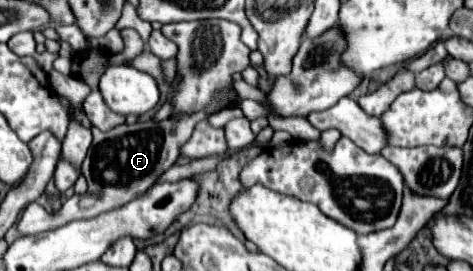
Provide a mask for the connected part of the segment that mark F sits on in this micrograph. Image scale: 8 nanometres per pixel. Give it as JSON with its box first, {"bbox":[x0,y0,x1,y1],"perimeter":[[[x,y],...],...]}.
{"bbox":[18,109,208,235],"perimeter":[[[200,109],[194,113],[178,113],[160,123],[146,121],[146,123],[134,123],[134,125],[118,125],[104,133],[100,129],[92,129],[94,141],[82,163],[82,175],[88,179],[88,191],[84,195],[74,195],[68,201],[64,201],[58,213],[48,213],[42,205],[30,203],[18,221],[18,231],[22,235],[36,235],[42,231],[52,231],[74,219],[90,219],[100,213],[112,211],[124,205],[126,201],[132,201],[138,193],[144,193],[150,185],[154,185],[156,179],[168,167],[174,165],[174,161],[180,155],[180,147],[192,137],[194,127],[206,115],[208,111]]]}

